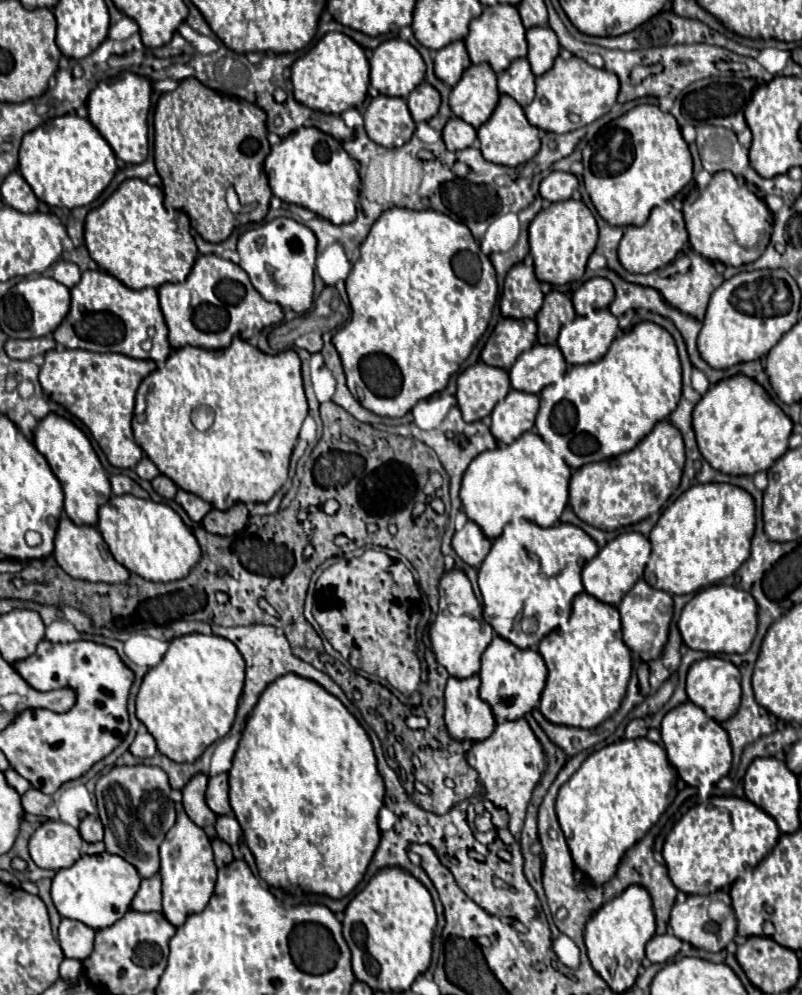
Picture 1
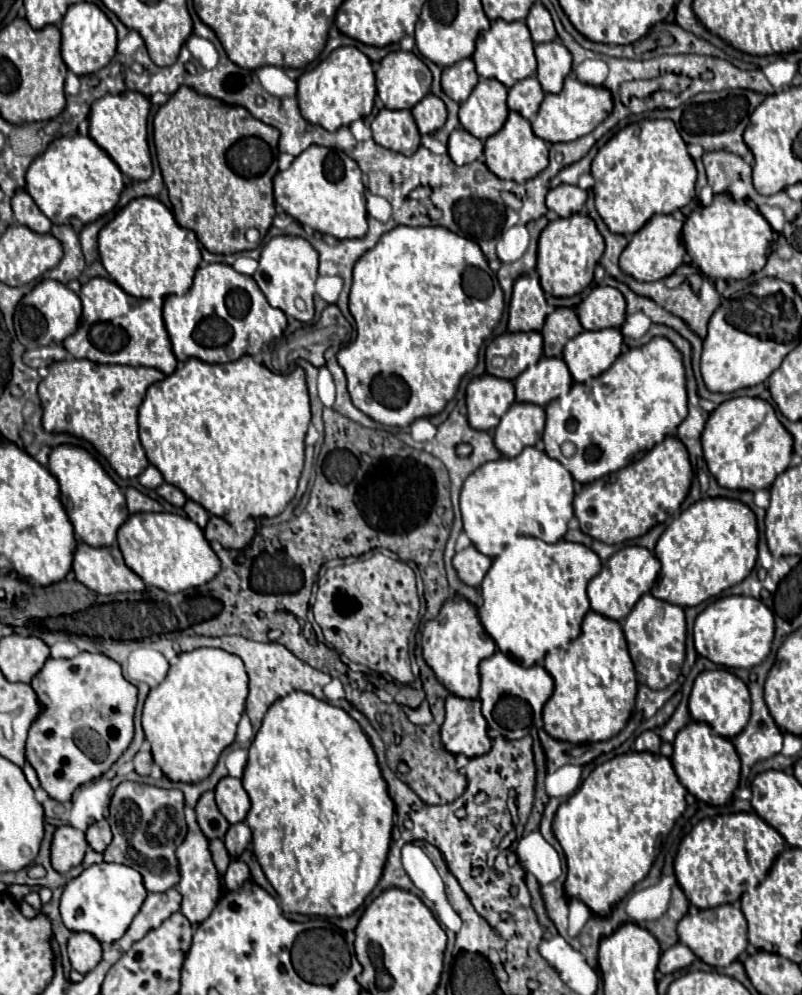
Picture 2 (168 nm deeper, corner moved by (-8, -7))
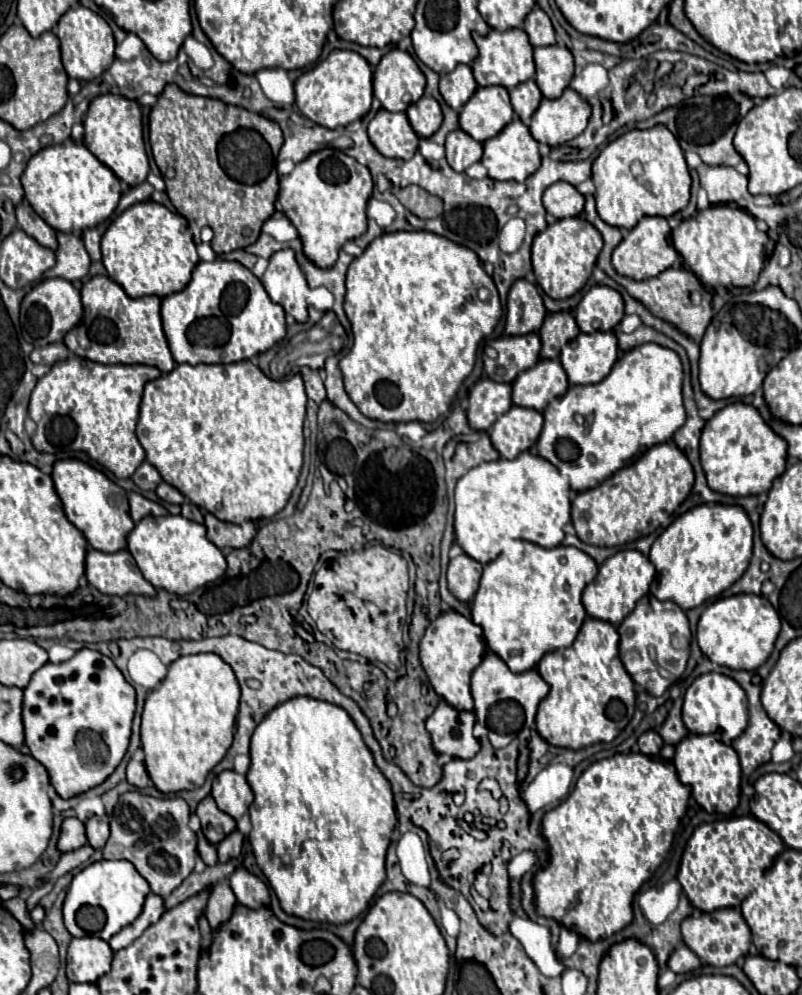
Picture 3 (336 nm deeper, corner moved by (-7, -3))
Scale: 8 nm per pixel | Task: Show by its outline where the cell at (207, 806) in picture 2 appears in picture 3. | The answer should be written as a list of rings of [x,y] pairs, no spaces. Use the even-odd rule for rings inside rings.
[[[210,795],[198,803],[196,815],[202,821],[202,833],[212,845],[218,845],[224,837],[228,837],[236,829],[236,821],[228,813],[220,811]]]

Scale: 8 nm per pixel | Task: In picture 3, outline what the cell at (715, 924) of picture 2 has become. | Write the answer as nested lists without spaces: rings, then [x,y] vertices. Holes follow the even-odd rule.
[[[718,909],[712,913],[696,913],[692,917],[686,917],[682,921],[682,937],[684,943],[700,957],[702,963],[714,967],[726,967],[738,963],[742,957],[748,955],[752,943],[750,927],[736,909]]]

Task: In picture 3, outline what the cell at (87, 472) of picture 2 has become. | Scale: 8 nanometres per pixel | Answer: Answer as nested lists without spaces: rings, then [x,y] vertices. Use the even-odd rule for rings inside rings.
[[[76,459],[56,461],[52,479],[64,503],[66,517],[84,533],[92,549],[104,553],[126,549],[126,537],[134,529],[134,521],[128,515],[128,493],[122,487],[112,483],[102,471],[96,471],[88,463]]]

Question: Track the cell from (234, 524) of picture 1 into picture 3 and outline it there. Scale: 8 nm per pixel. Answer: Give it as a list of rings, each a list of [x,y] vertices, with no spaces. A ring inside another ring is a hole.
[[[206,513],[204,525],[208,529],[208,539],[220,549],[224,549],[224,547],[236,547],[236,549],[246,547],[246,545],[250,545],[252,537],[256,535],[256,529],[252,529],[252,527],[248,527],[248,533],[244,533],[242,527],[232,525],[232,523],[224,523],[210,513]]]

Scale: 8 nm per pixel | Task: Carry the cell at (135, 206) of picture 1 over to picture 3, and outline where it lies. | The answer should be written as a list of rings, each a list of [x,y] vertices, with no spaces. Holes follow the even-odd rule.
[[[154,201],[128,207],[102,237],[102,263],[110,279],[114,279],[128,297],[166,297],[182,291],[198,261],[200,257],[188,221]]]

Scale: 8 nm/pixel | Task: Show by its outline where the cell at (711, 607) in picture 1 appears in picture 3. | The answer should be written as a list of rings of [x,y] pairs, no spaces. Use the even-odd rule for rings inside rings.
[[[732,595],[710,603],[700,615],[696,639],[702,653],[716,665],[728,669],[758,669],[772,653],[780,633],[780,617],[762,595]]]

